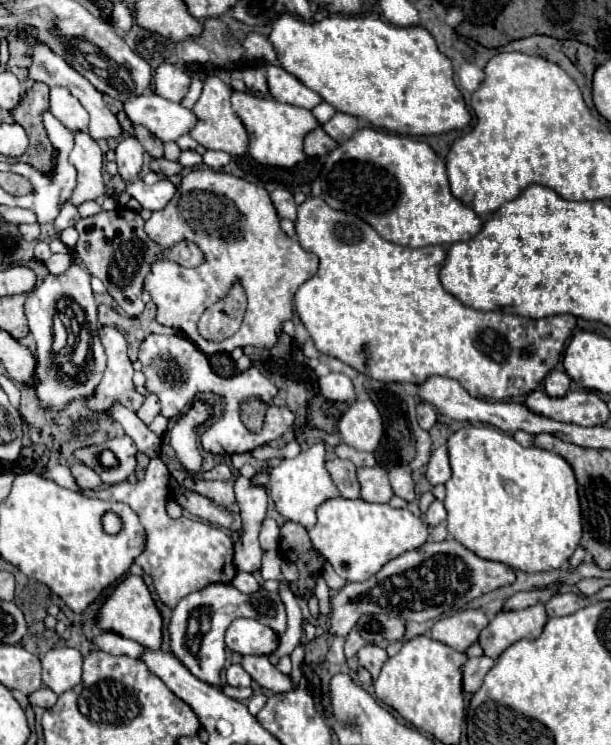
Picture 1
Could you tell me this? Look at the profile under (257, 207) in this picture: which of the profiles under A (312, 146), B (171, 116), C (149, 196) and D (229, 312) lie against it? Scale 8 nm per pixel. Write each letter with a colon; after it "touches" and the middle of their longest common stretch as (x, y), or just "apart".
A: apart
B: apart
C: touches (168, 202)
D: touches (215, 303)

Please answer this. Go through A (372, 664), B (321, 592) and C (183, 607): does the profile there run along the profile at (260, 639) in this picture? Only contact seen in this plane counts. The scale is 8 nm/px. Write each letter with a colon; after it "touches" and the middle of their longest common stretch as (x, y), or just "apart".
A: apart
B: apart
C: touches (249, 618)

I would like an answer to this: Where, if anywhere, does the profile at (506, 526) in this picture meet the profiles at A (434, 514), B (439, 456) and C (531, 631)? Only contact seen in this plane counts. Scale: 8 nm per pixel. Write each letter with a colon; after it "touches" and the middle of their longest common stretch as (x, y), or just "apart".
A: touches (445, 510)
B: touches (449, 465)
C: apart

